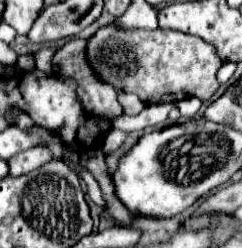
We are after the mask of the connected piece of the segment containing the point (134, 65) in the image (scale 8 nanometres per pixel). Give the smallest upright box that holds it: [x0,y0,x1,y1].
[87,21,223,103]

